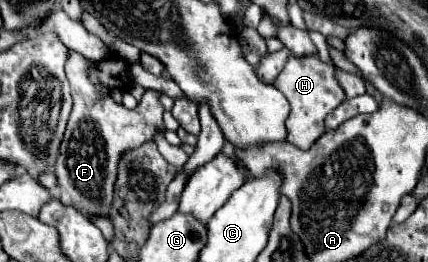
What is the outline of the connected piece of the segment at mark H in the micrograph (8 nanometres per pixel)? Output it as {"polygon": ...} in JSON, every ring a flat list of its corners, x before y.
{"polygon":[[290,55,286,67,274,81,274,87,280,89,290,103,290,115,286,119,286,141,296,145,298,149,308,149,324,133,324,117,346,99,344,89,336,79,336,65,320,61,318,55]]}

